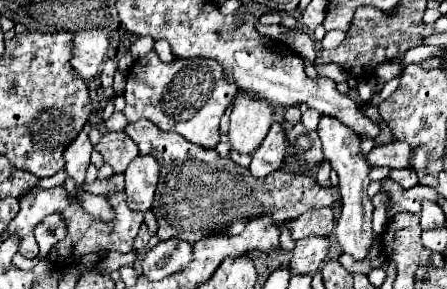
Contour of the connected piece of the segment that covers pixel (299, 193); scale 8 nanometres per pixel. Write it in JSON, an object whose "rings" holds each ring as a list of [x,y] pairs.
{"rings":[[[147,119],[129,123],[125,133],[139,145],[141,153],[151,153],[159,163],[159,185],[153,201],[153,215],[157,217],[157,237],[161,241],[177,237],[189,245],[213,235],[239,235],[253,217],[269,215],[277,223],[291,221],[313,207],[333,205],[337,193],[319,187],[317,179],[305,173],[287,173],[283,167],[269,173],[265,179],[255,179],[249,169],[219,157],[213,149],[197,147],[185,141],[179,133],[161,131]]]}

